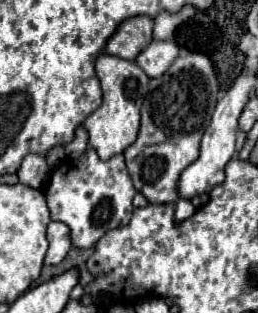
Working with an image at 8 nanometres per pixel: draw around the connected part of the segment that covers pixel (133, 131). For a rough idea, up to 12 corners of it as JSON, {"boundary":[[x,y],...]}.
{"boundary":[[119,56],[95,64],[103,104],[83,128],[109,160],[131,146],[149,76]]}

